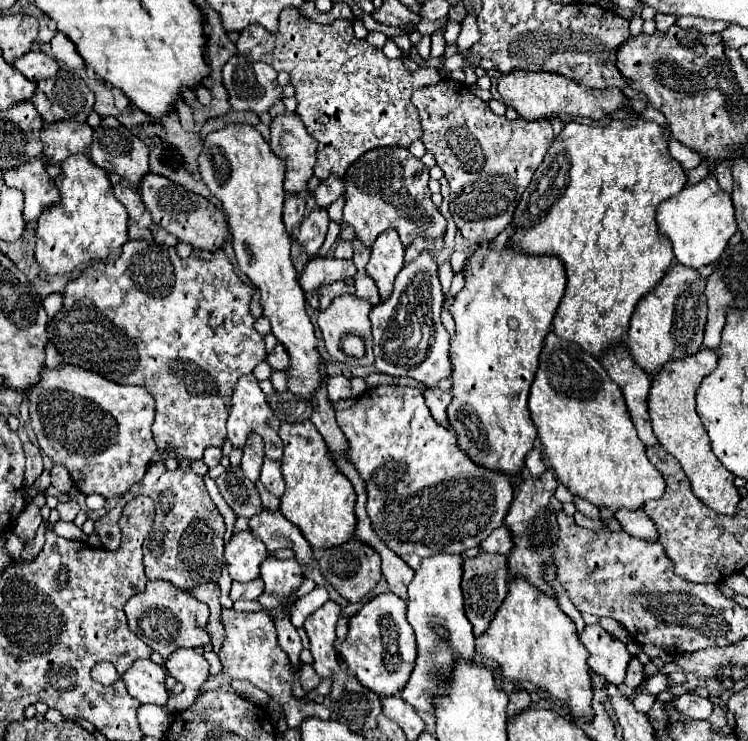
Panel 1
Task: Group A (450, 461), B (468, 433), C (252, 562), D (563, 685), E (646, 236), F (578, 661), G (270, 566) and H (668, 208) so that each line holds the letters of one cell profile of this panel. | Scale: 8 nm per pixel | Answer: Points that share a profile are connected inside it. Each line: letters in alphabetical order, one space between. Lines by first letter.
A
B
C
D F
E
G
H

